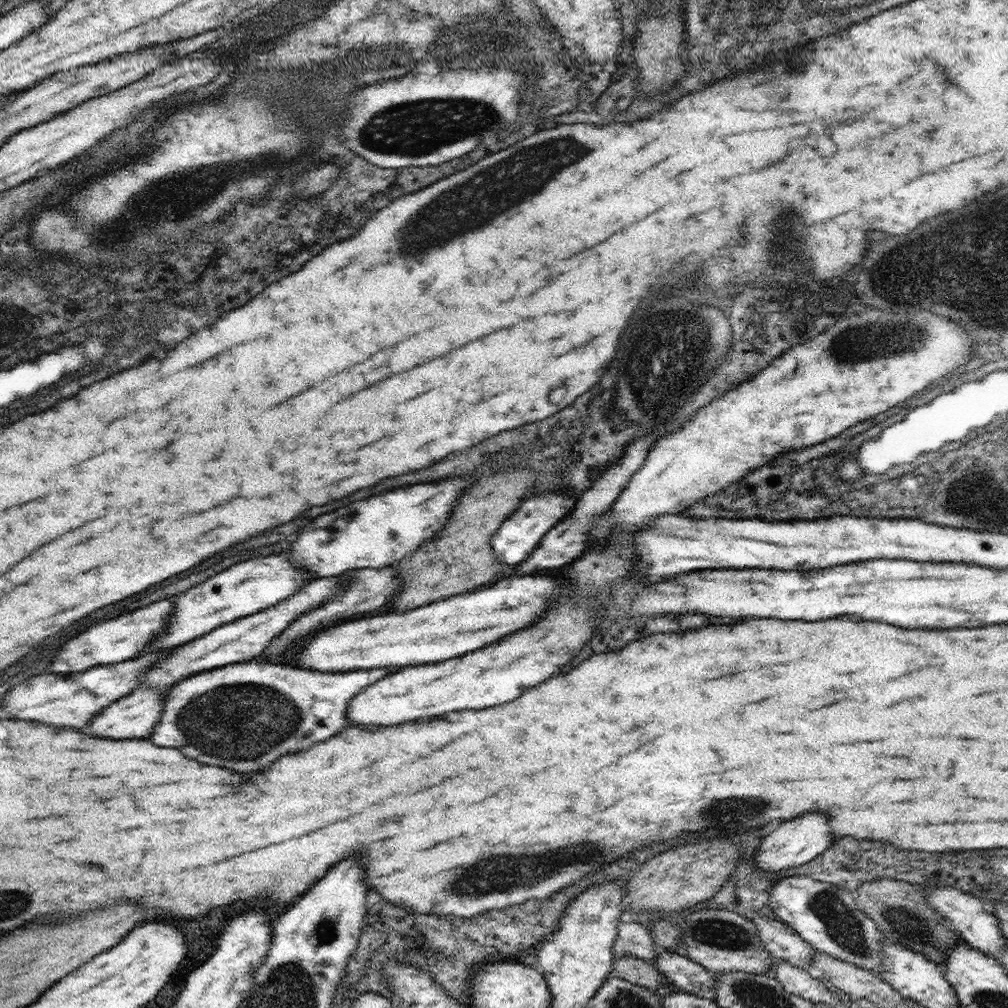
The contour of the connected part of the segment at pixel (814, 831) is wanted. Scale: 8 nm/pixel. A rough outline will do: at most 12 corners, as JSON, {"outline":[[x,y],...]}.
{"outline":[[828,816],[782,822],[757,848],[761,870],[814,860],[830,844]]}

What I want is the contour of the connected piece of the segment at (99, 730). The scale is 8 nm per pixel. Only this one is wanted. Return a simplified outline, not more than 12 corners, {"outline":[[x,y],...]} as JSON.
{"outline":[[139,686],[96,714],[100,738],[154,732],[171,686]]}

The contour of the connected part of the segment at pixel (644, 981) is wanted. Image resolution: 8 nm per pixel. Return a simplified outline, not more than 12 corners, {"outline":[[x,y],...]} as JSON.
{"outline":[[615,957],[611,975],[656,991],[665,976],[654,963]]}

